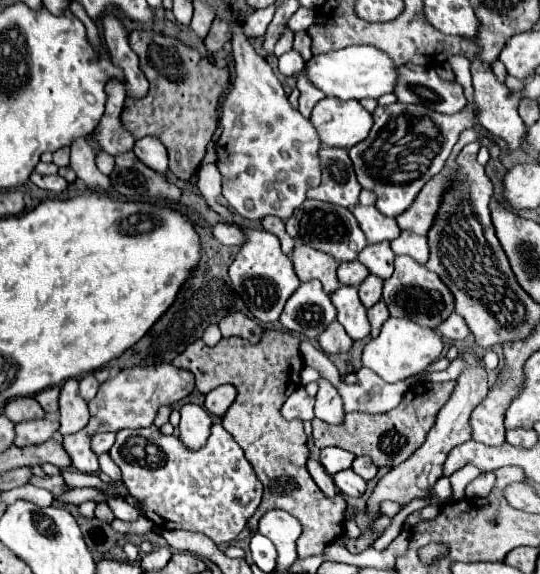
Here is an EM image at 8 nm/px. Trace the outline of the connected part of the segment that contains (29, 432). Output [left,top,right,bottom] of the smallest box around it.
[16,418,58,446]

